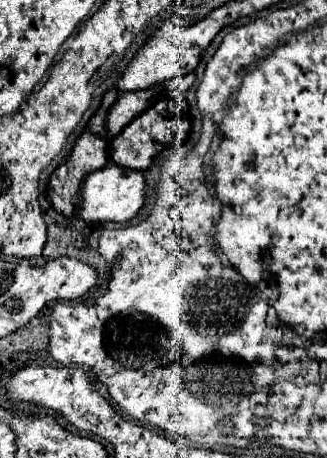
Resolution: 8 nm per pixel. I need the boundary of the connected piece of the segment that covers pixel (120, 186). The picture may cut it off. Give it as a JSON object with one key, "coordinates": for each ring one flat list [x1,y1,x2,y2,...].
{"coordinates":[[106,165,100,171,90,173,86,177,86,185,82,185,82,209,78,209,78,217,88,223,126,223,138,215,138,211,146,203,146,179,140,171,126,169,120,165]]}

